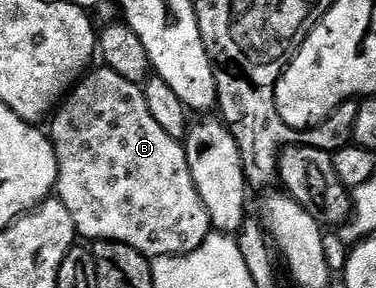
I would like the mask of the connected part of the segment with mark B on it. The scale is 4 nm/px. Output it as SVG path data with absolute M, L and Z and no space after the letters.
M93 69L87 76L81 78L72 87L59 109L51 115L52 130L50 129L50 137L60 173L60 179L56 181L55 193L60 202L66 204L66 212L70 212L70 217L74 220L74 228L81 239L92 238L91 240L96 242L121 242L130 248L134 248L149 260L162 256L176 256L194 252L194 248L198 248L198 244L202 244L206 240L206 236L213 233L213 229L210 224L210 216L206 216L206 208L198 196L198 188L194 188L194 180L190 176L190 164L186 160L186 152L181 139L171 138L160 127L158 120L154 120L154 116L150 116L150 107L146 104L146 96L137 83L126 80L126 76L118 76L118 72L113 70L99 69Z

